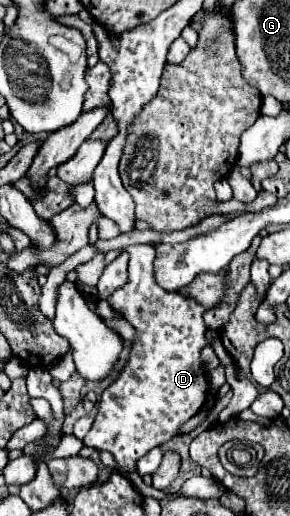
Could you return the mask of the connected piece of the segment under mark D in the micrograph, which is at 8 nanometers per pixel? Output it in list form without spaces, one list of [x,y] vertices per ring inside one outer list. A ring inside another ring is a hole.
[[[151,243],[147,245],[127,245],[123,247],[131,255],[129,261],[129,283],[113,295],[109,295],[109,305],[115,311],[115,315],[125,317],[133,329],[135,329],[135,341],[131,345],[131,353],[127,359],[127,365],[119,371],[117,381],[113,381],[97,399],[97,415],[93,421],[93,427],[83,437],[83,445],[105,449],[109,451],[115,461],[119,463],[119,469],[123,473],[135,471],[135,463],[139,457],[143,457],[153,447],[169,441],[175,437],[177,429],[187,423],[195,413],[199,413],[207,403],[209,393],[209,375],[207,369],[201,365],[201,349],[209,343],[205,337],[205,323],[203,313],[205,307],[199,305],[189,295],[165,295],[157,283],[153,283],[153,255],[155,247]]]

